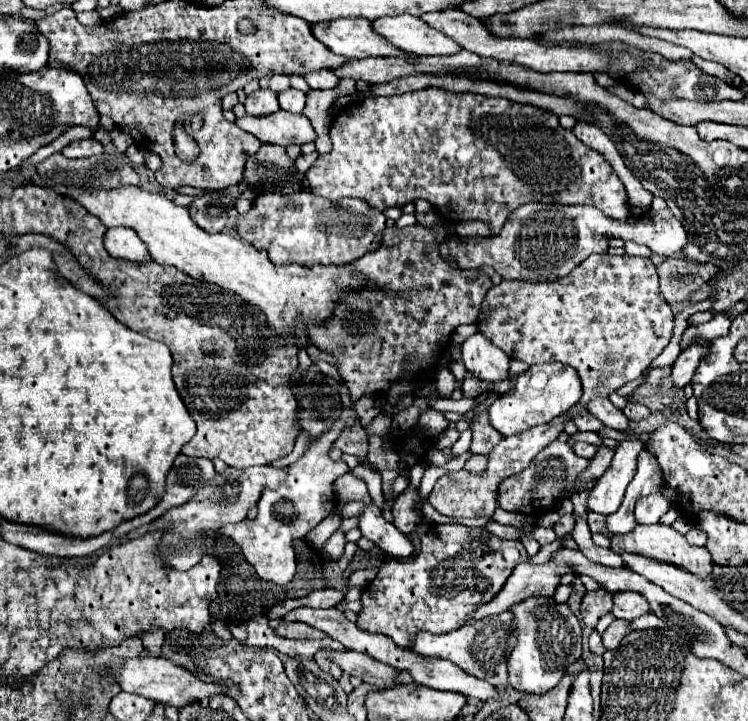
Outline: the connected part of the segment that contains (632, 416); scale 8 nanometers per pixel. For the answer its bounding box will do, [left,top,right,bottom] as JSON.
[622,403,650,421]

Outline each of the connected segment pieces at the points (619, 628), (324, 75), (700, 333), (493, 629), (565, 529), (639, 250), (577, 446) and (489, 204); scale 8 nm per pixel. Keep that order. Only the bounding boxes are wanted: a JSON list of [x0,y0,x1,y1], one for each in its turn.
[[602,621,630,649],[304,69,338,89],[680,311,732,349],[410,611,514,687],[554,515,574,535],[624,241,652,257],[570,441,596,459],[306,87,630,235]]

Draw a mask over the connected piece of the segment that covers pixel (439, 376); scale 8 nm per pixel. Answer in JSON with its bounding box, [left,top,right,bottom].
[436,367,456,398]

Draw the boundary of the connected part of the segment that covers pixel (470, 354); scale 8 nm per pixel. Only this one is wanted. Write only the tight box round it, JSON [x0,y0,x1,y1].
[462,331,510,381]

